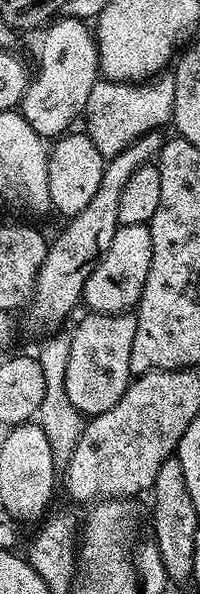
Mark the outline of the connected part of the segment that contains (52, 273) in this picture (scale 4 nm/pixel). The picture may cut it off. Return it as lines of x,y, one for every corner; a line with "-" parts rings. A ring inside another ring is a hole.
150,132
134,139
129,146
123,148
121,152
105,163
103,180
99,180
99,188
95,192
95,197
79,212
74,218
68,219
64,223
65,227
57,234
57,239
48,243
45,251
45,263
39,268
37,279
33,285
33,297
31,305
28,307
29,314
38,322
45,326
48,322
61,322
73,309
77,302
82,301
87,276
95,268
97,259
111,244
111,236
115,236
118,228
117,212
119,208
119,196
122,195
123,188
127,186
127,180
135,172
148,166
161,153
162,135
157,132

